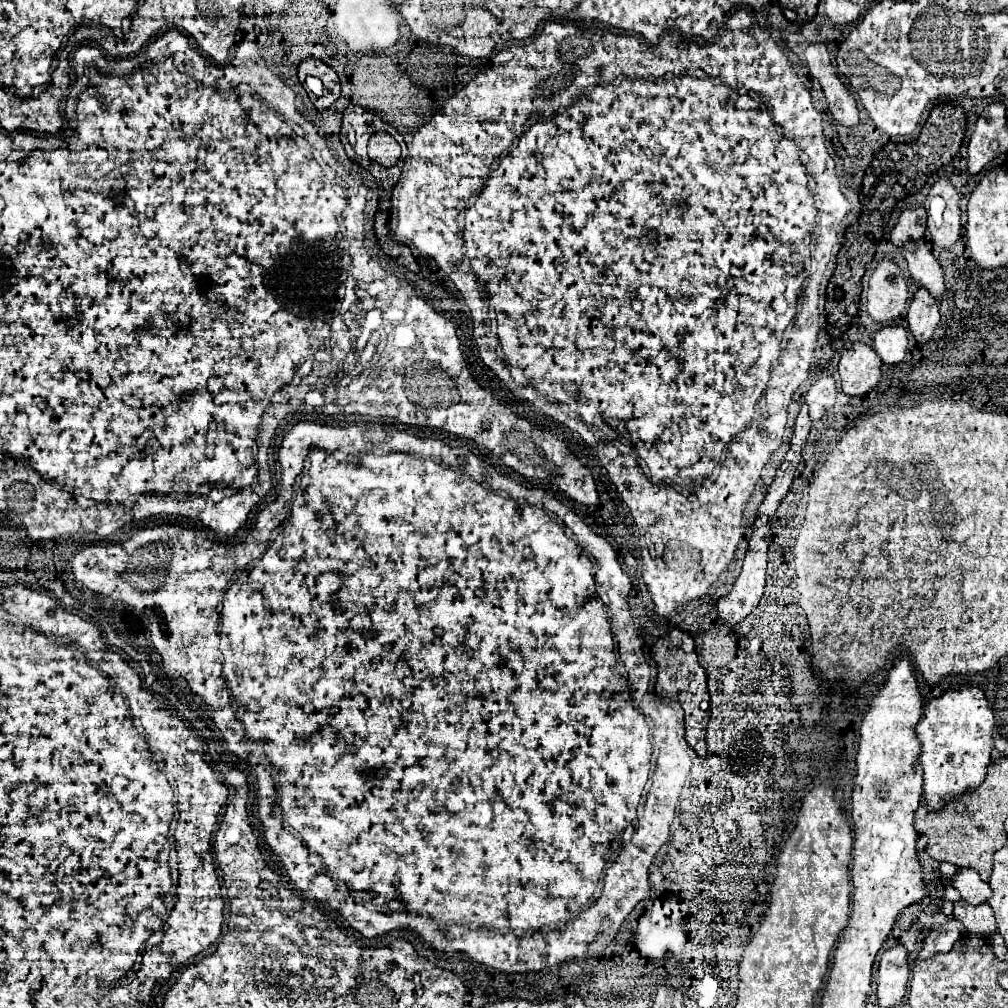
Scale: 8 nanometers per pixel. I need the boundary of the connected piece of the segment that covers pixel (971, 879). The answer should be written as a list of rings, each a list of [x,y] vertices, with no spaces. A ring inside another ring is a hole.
[[[959,869],[959,873],[953,877],[953,887],[959,889],[961,897],[969,905],[987,903],[993,895],[991,887],[985,881],[981,881],[977,871],[973,871],[973,869]]]

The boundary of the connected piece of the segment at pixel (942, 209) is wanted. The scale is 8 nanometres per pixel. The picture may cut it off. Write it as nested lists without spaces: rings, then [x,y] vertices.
[[[945,179],[937,181],[931,187],[923,205],[927,211],[927,229],[931,233],[931,241],[941,249],[953,247],[955,241],[961,237],[959,195],[953,185]]]

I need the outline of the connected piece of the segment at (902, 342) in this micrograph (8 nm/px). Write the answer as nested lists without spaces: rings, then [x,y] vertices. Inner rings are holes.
[[[899,325],[883,327],[873,339],[873,349],[883,363],[899,363],[907,351],[907,331]]]

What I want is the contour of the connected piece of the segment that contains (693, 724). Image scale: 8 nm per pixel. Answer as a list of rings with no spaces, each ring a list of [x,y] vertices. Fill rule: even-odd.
[[[673,629],[653,645],[651,655],[653,655],[657,669],[659,669],[655,693],[659,697],[669,697],[669,699],[681,703],[681,707],[685,711],[685,739],[699,753],[699,757],[705,757],[707,755],[705,729],[707,729],[707,721],[709,721],[709,711],[703,711],[701,703],[709,701],[709,691],[707,691],[705,671],[697,661],[693,639],[685,631]],[[689,675],[693,675],[693,681],[689,681]]]

